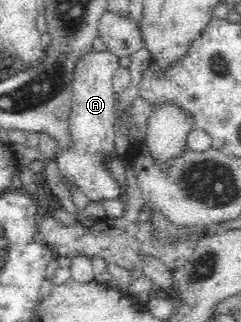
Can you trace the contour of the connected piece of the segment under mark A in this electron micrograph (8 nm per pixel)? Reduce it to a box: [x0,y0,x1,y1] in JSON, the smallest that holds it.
[57,51,120,201]

